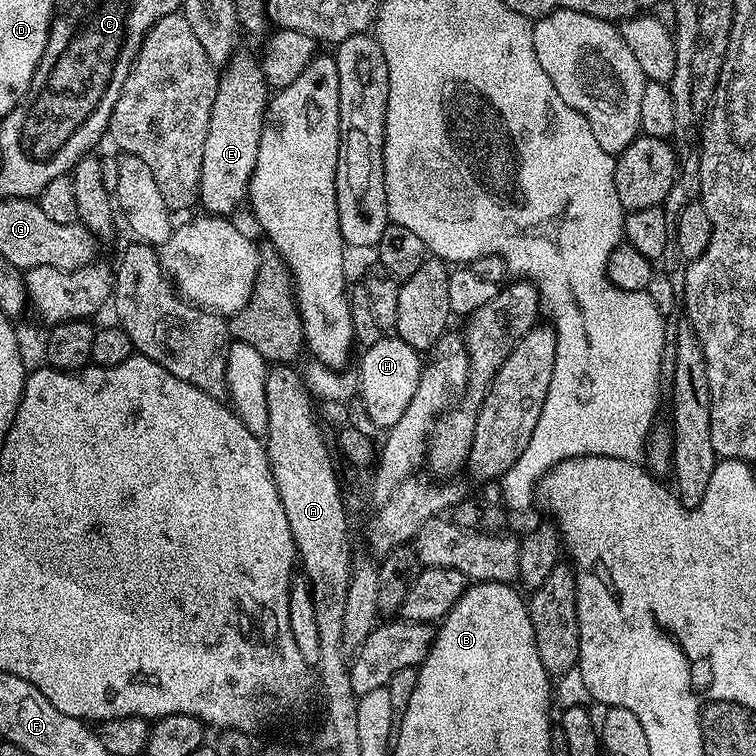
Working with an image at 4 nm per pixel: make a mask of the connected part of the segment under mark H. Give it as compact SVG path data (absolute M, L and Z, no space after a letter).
M395 334L381 335L374 346L363 349L359 353L360 370L358 369L358 399L364 413L368 416L369 425L374 429L387 430L406 414L406 406L418 390L420 370L422 367L421 353L411 348L405 340Z

